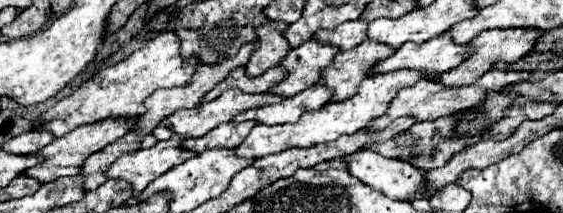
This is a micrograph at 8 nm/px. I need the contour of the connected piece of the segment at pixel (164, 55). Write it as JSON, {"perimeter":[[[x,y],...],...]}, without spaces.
{"perimeter":[[[166,31],[158,37],[150,39],[144,49],[132,53],[128,59],[120,61],[118,65],[106,67],[98,71],[90,81],[78,87],[70,97],[58,101],[44,117],[38,119],[36,129],[52,131],[56,137],[70,133],[80,125],[90,125],[96,121],[104,121],[108,117],[138,117],[144,113],[144,99],[150,97],[156,89],[162,87],[180,87],[190,81],[196,73],[200,61],[184,59],[180,55],[180,39],[176,33]]]}

